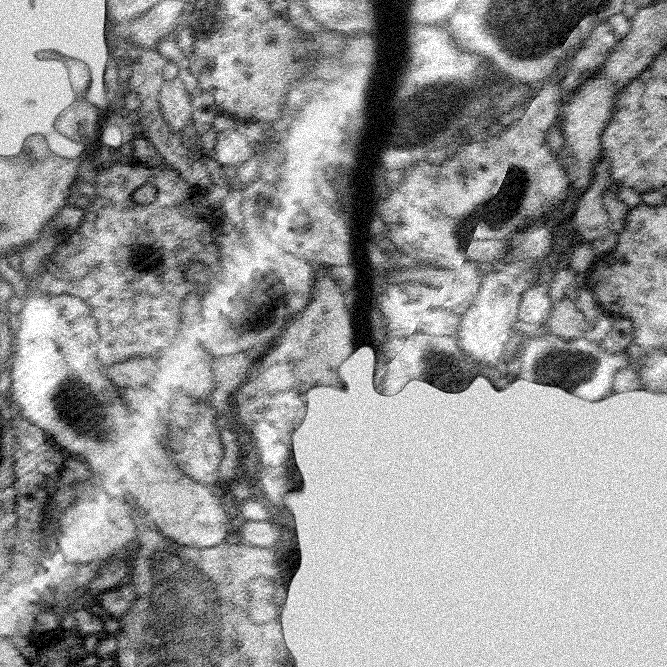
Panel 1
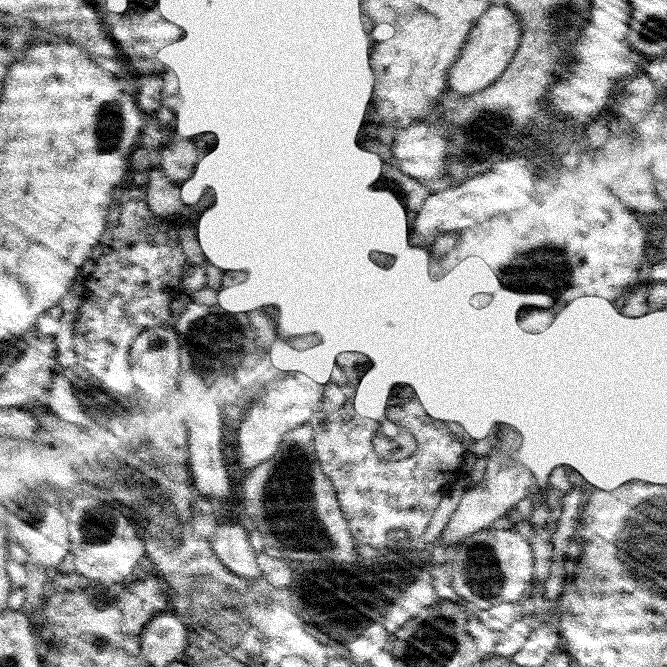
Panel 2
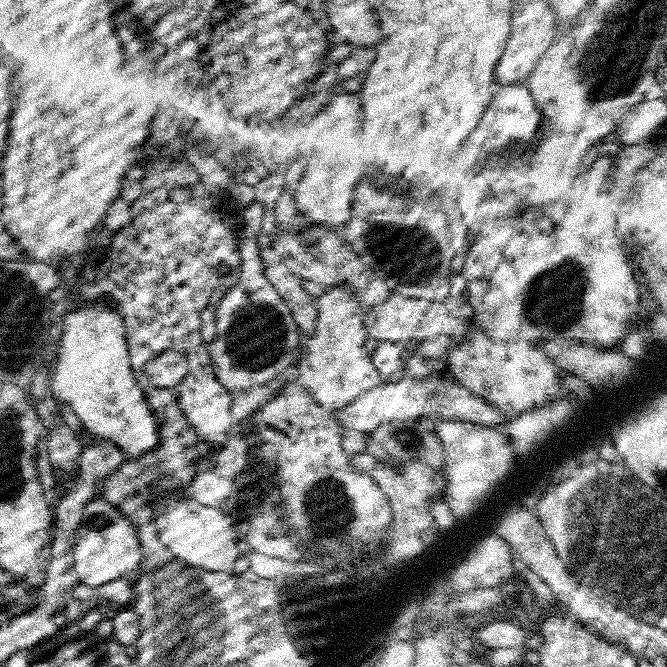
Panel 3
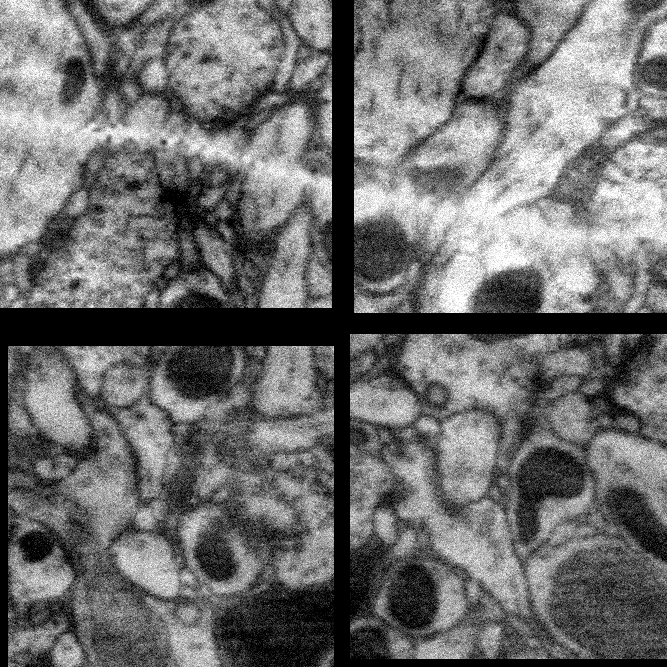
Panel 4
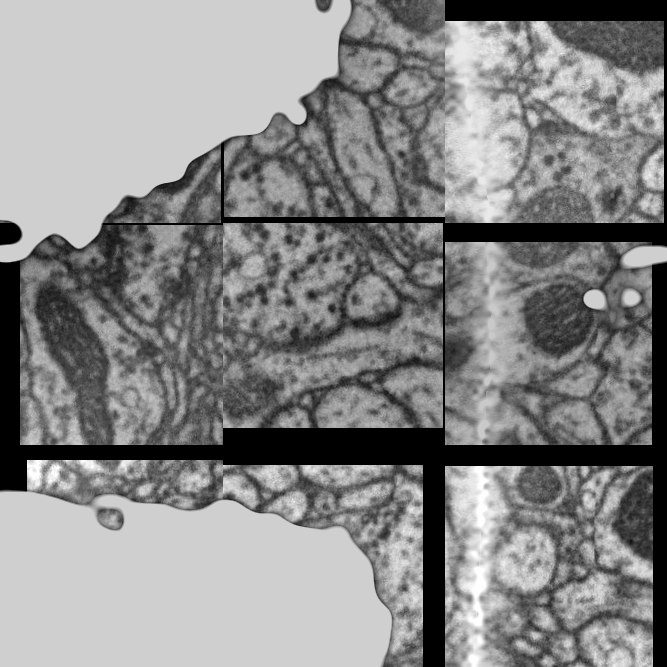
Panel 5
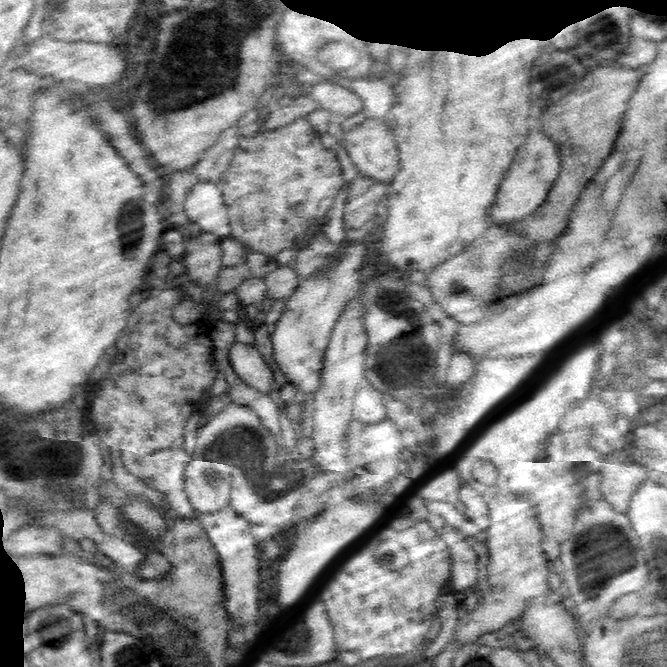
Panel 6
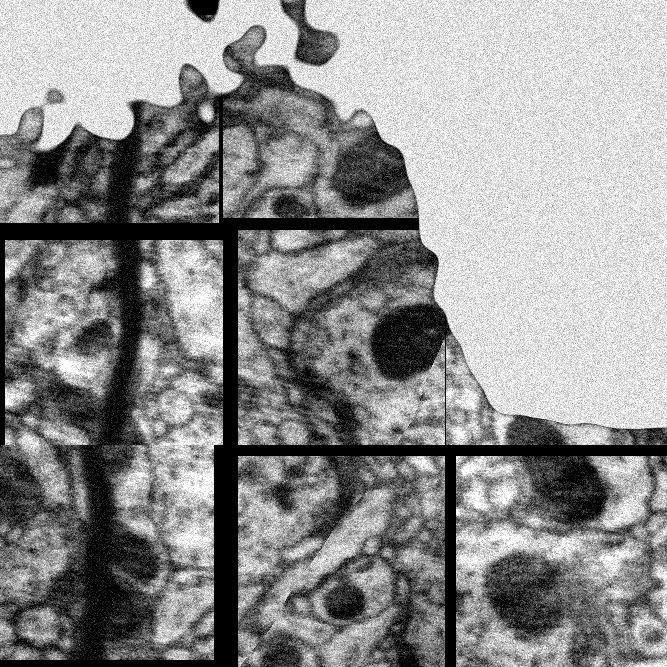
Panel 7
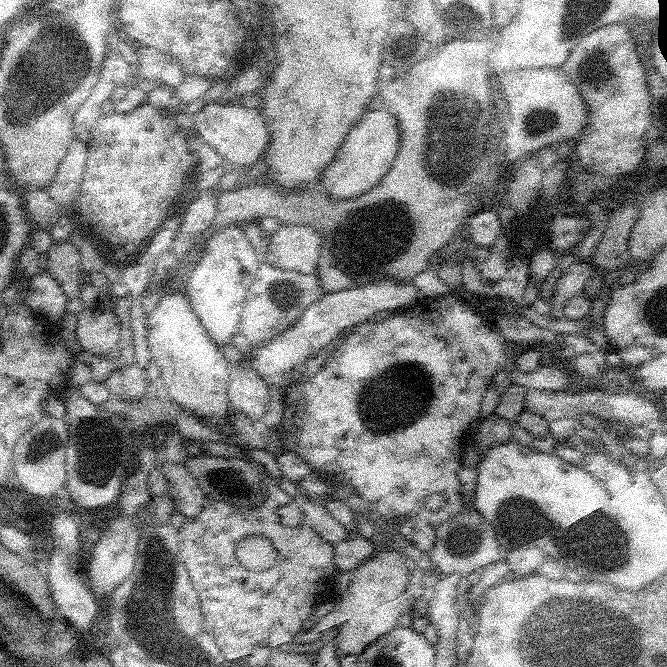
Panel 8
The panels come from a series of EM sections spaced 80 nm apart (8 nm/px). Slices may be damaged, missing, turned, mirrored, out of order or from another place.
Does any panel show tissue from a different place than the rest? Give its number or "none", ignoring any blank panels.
5

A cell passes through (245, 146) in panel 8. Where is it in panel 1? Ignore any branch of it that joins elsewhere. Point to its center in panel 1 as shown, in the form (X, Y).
(334, 2)

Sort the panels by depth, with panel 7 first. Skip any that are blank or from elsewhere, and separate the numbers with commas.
7, 8, 2, 6, 4, 3, 1

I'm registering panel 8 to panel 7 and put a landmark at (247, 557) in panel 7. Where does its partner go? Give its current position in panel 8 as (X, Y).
(266, 634)

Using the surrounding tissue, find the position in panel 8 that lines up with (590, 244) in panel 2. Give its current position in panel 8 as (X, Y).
(457, 356)

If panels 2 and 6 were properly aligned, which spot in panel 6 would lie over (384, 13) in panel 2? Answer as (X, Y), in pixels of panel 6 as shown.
(413, 139)

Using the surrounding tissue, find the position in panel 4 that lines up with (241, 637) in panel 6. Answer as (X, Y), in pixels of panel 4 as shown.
(139, 527)

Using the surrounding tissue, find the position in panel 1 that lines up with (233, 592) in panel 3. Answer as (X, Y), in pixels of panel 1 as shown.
(228, 566)

